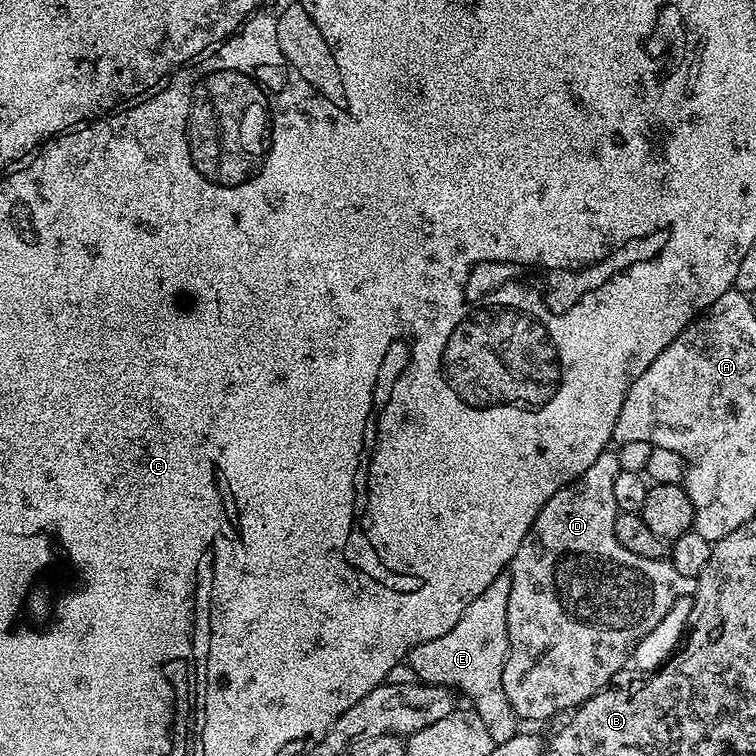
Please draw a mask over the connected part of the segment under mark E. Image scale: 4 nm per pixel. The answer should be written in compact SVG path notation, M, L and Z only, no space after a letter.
M508 572L498 574L466 610L462 610L462 618L454 622L453 628L446 630L442 638L434 638L425 644L415 644L406 657L406 663L412 668L417 681L422 684L438 684L442 688L451 688L457 693L469 696L471 707L486 722L486 730L490 730L493 744L510 742L518 730L516 711L510 706L510 698L506 698L506 690L502 690L502 670L508 657L508 627L506 626L506 605L510 603L510 578Z

